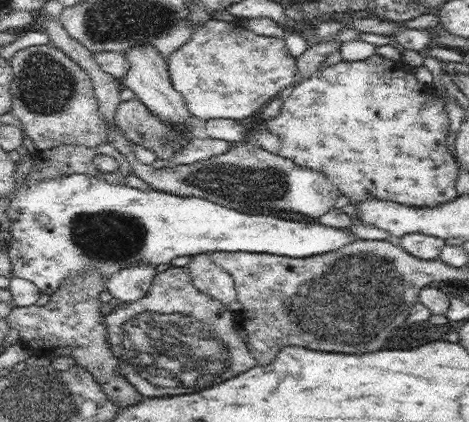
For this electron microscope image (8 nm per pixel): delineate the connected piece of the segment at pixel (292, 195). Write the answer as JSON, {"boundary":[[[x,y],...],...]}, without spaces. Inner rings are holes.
{"boundary":[[[48,18],[44,22],[44,30],[50,36],[50,42],[54,46],[58,46],[60,50],[64,50],[68,56],[72,56],[94,80],[94,88],[96,88],[96,96],[100,100],[100,110],[104,114],[104,118],[110,122],[112,132],[110,132],[110,144],[114,144],[126,158],[128,162],[132,162],[132,172],[134,176],[138,176],[140,180],[144,180],[150,188],[158,190],[158,192],[168,192],[174,196],[196,196],[196,198],[204,198],[208,202],[216,202],[220,206],[226,206],[230,210],[238,210],[244,214],[274,214],[278,210],[282,212],[300,212],[304,216],[310,218],[320,218],[326,216],[326,212],[332,210],[336,198],[340,196],[338,188],[322,174],[316,170],[308,170],[302,168],[298,164],[294,164],[288,158],[270,154],[268,150],[258,148],[256,144],[248,144],[248,142],[240,142],[240,144],[232,144],[232,148],[220,156],[212,156],[204,162],[194,162],[194,164],[172,164],[160,170],[154,170],[152,166],[140,164],[134,158],[132,152],[132,142],[124,136],[124,130],[118,126],[116,114],[122,106],[122,80],[118,80],[116,76],[112,76],[110,72],[102,70],[102,66],[96,60],[96,54],[86,48],[80,40],[76,40],[74,36],[68,34],[66,26],[58,20]]]}

